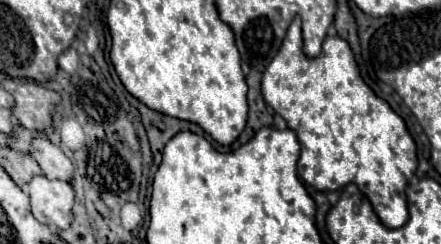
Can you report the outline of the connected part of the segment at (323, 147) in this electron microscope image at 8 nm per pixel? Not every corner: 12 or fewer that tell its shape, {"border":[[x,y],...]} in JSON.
{"border":[[294,18],[262,78],[316,190],[370,186],[408,220],[416,142],[350,44],[302,50]]}

